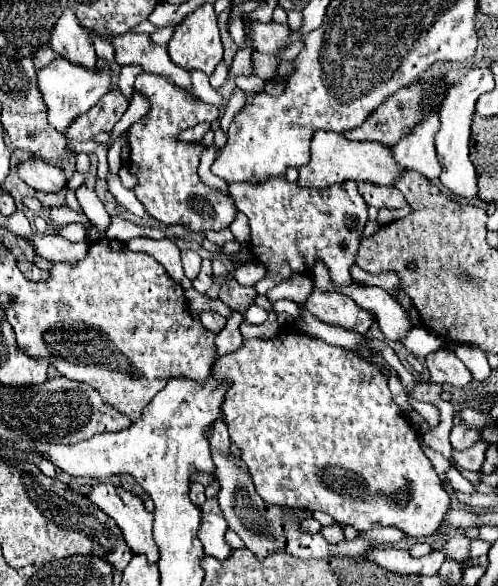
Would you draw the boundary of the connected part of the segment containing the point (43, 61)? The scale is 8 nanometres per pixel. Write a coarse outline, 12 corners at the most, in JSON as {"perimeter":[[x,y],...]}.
{"perimeter":[[43,46],[35,52],[35,66],[47,66],[59,58],[51,46]]}

